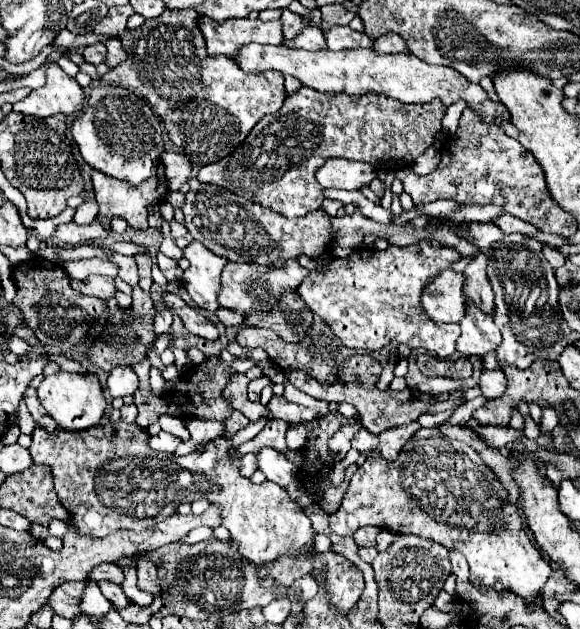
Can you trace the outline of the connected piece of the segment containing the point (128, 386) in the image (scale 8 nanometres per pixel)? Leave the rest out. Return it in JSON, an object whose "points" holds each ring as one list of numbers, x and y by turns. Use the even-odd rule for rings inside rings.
{"points":[[115,367,107,377,107,389,111,397,133,395,139,387,139,379,131,367]]}

